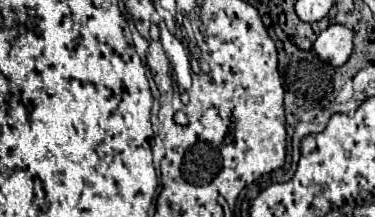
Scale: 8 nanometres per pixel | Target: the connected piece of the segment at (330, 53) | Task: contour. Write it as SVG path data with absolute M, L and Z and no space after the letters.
M331 24L317 36L317 56L333 66L343 66L353 52L353 32L347 26Z

